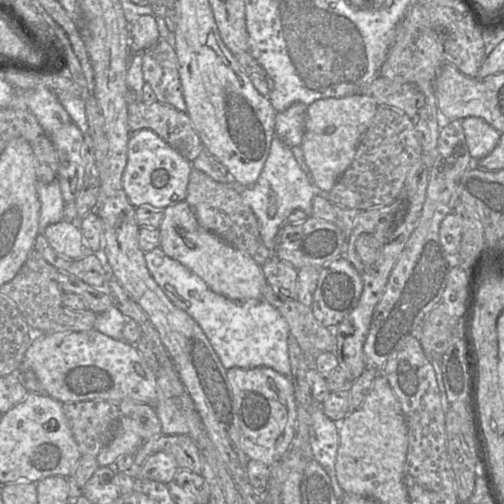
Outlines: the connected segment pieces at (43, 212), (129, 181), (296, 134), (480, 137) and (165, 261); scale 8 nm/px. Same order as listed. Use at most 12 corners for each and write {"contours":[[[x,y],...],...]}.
{"contours":[[[57,177],[50,183],[37,181],[40,201],[39,233],[64,219]],[[131,133],[123,189],[135,207],[186,200],[191,162]],[[295,102],[275,119],[275,137],[301,145],[306,109]],[[461,120],[471,157],[481,160],[501,133],[484,120]],[[161,247],[153,279],[199,324],[225,368],[293,380],[290,328],[263,299],[214,292]]]}

